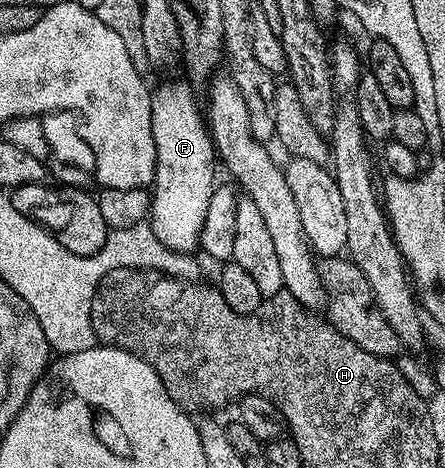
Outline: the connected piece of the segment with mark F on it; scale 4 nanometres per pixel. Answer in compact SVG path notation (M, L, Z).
M164 82L152 90L152 131L156 145L156 180L151 187L150 221L154 236L166 248L185 256L200 245L202 224L206 224L206 210L217 185L218 155L212 145L210 126L196 103L197 91L193 83Z

